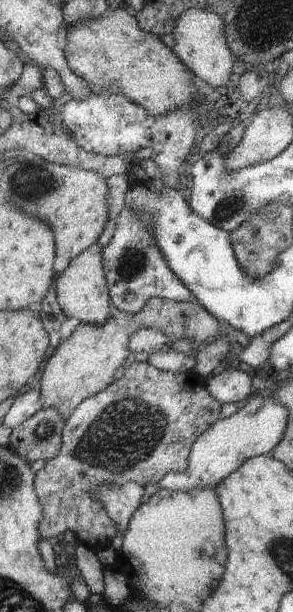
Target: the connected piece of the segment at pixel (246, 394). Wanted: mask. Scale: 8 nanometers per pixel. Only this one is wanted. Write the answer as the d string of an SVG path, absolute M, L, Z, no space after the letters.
M226 369L204 380L206 391L221 405L233 403L241 406L252 394L252 380L240 369Z

